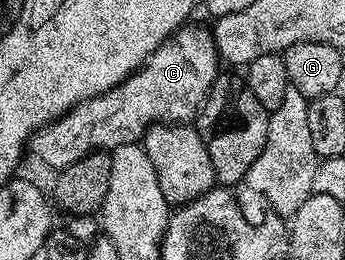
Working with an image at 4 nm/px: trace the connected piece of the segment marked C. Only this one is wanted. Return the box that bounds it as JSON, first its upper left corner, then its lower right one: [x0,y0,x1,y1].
[29,26,221,170]

